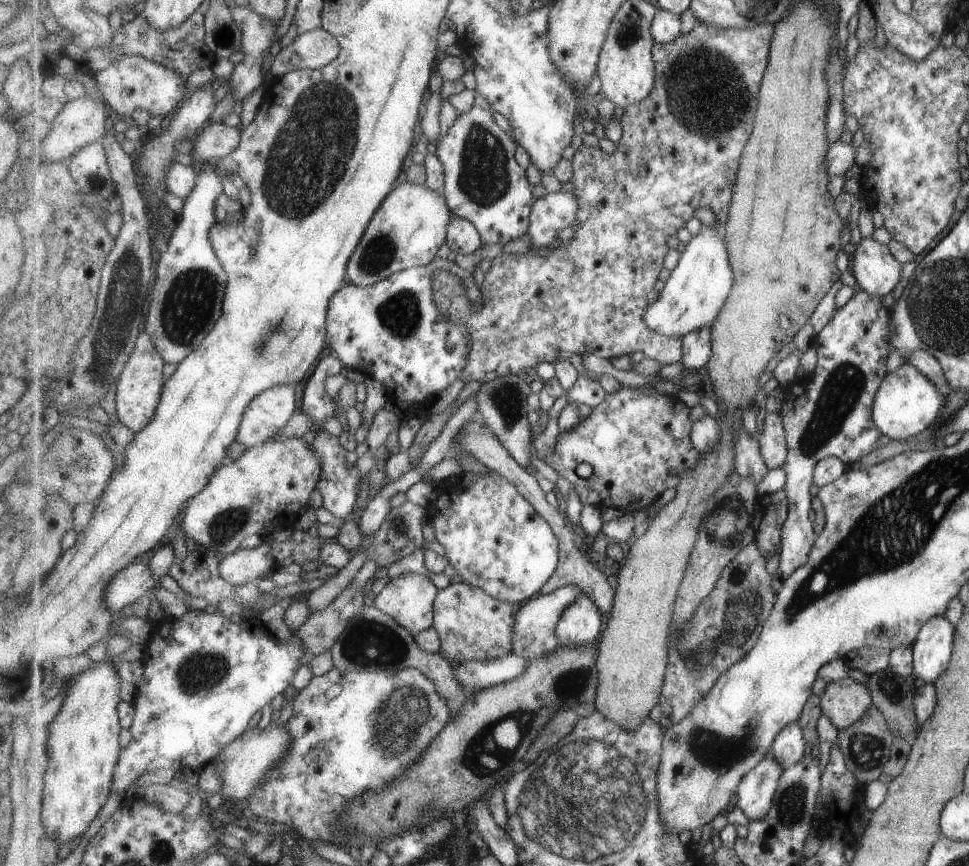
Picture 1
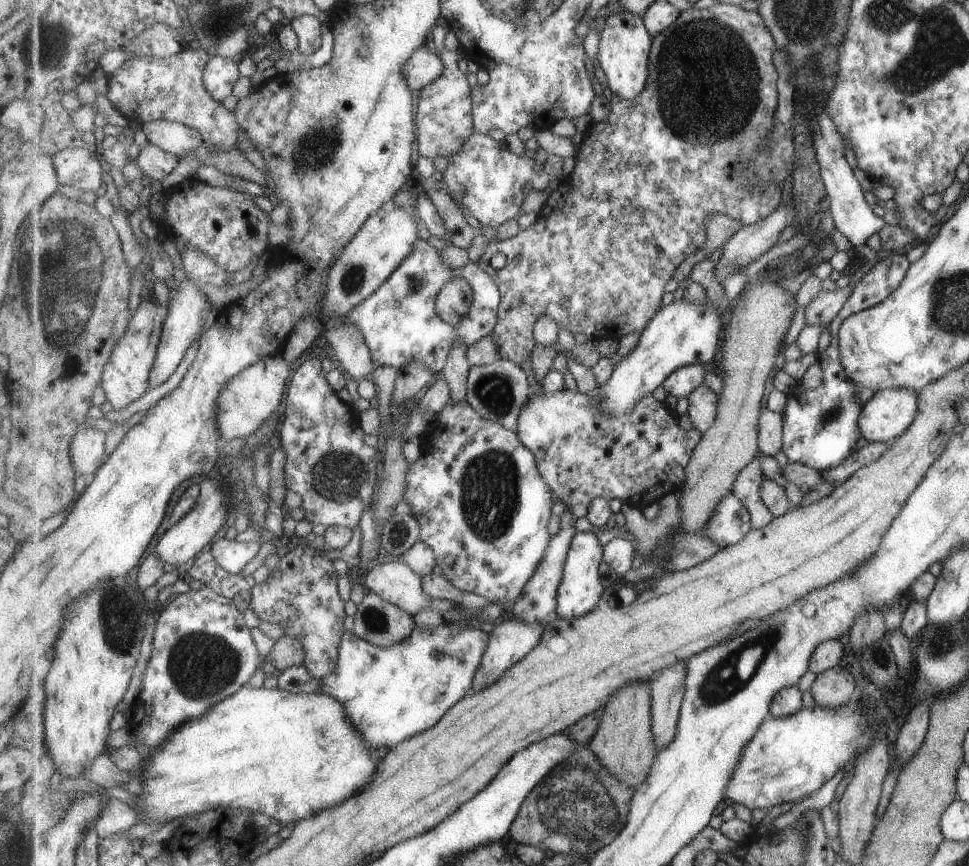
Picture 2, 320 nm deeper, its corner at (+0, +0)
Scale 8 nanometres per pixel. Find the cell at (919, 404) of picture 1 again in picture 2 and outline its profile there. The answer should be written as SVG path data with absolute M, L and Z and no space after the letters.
M881 389L863 406L859 430L869 443L885 443L902 434L916 415L916 392L910 389Z

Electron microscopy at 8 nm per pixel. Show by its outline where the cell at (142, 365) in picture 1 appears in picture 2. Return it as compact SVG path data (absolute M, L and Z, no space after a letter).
M148 298L140 301L130 318L130 327L118 342L118 346L114 348L110 362L105 368L102 383L115 411L127 408L131 402L141 398L146 391L151 389L150 374L158 355L158 346L162 339L167 313L168 309L162 308L155 300Z

